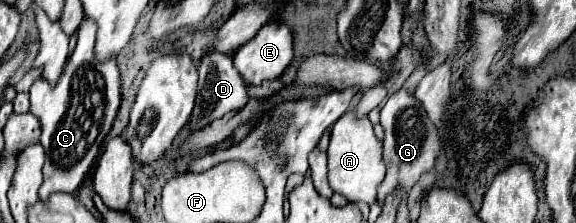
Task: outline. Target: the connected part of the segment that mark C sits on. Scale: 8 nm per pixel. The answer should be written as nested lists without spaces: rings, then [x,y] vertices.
[[[83,18],[77,30],[76,48],[66,60],[58,84],[52,86],[48,80],[40,78],[30,88],[30,112],[42,122],[40,144],[46,152],[46,164],[42,170],[44,184],[40,188],[42,202],[46,202],[56,192],[76,194],[76,190],[86,182],[100,146],[118,114],[120,70],[114,56],[106,62],[96,60],[96,34],[96,24]]]

